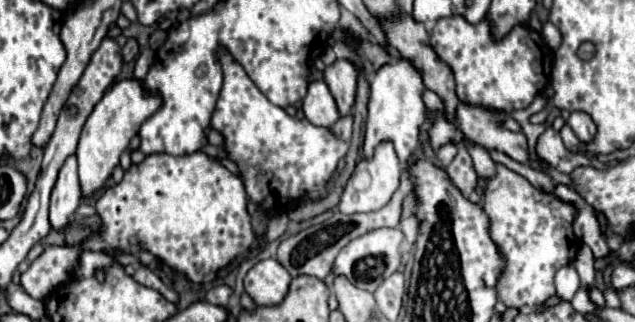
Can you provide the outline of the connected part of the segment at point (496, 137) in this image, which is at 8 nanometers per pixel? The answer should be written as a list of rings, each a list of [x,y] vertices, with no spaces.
[[[460,104],[456,110],[456,124],[462,132],[466,132],[466,136],[470,136],[470,140],[484,148],[496,148],[530,168],[542,170],[540,162],[530,158],[526,136],[522,132],[510,132],[500,126],[500,120],[504,118],[506,114],[492,114],[480,106],[470,104]]]

